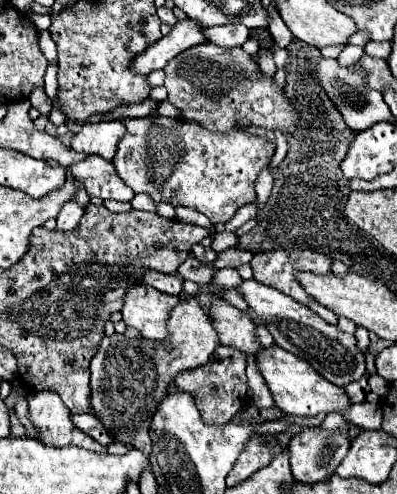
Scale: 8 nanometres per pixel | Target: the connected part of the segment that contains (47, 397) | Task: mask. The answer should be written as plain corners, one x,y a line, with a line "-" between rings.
38,391
28,397
30,421
40,433
40,441
50,447
78,445
96,453
106,453
106,447
96,443
86,433
78,431
70,421
70,411
54,391

